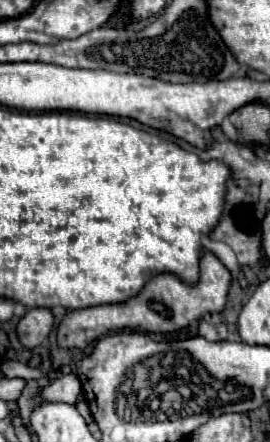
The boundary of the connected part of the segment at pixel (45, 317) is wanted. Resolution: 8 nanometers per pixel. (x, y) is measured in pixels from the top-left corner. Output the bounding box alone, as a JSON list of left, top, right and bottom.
[17,309,55,349]

